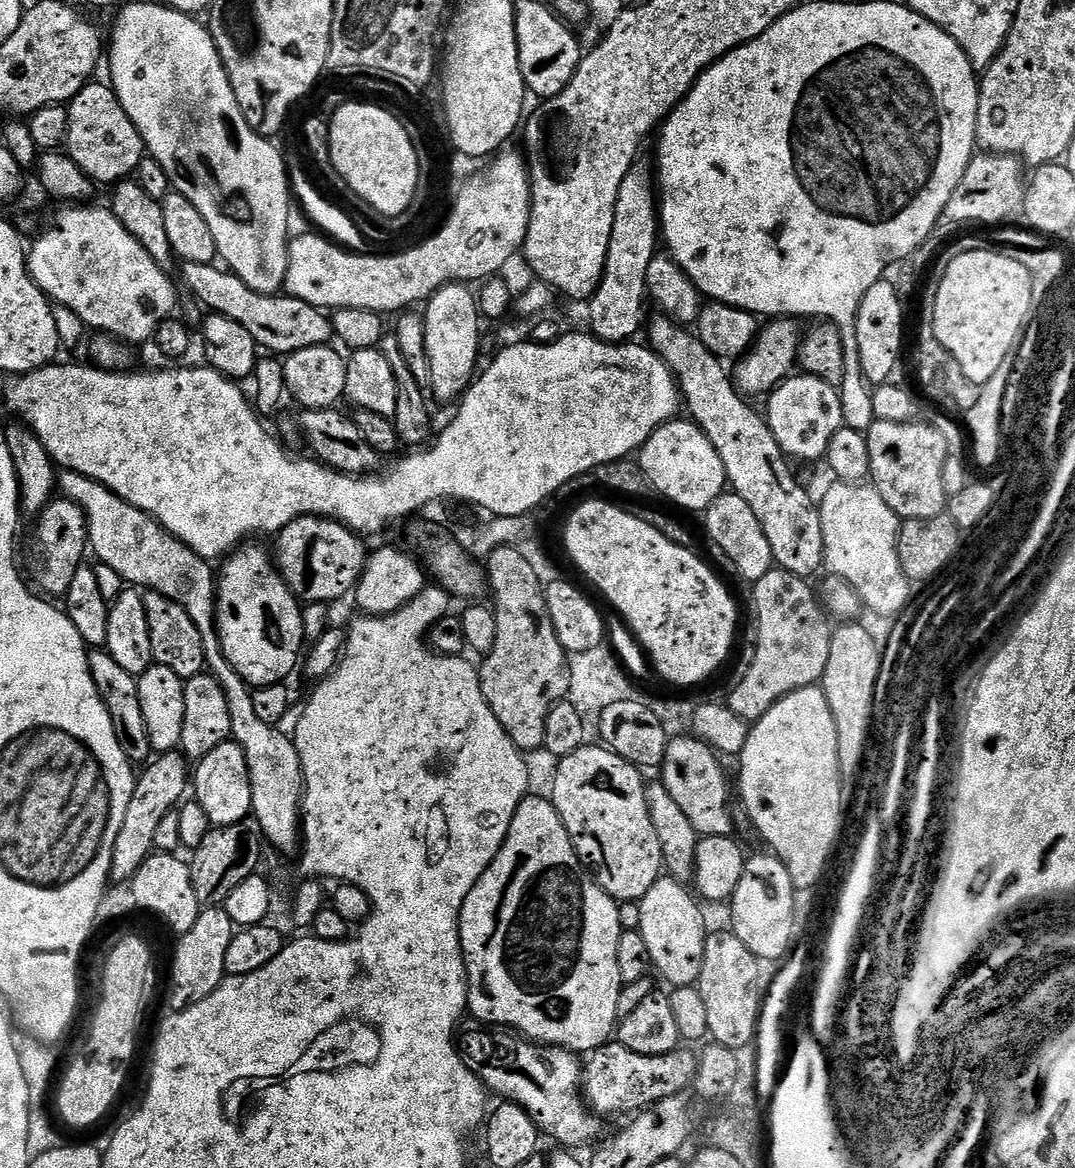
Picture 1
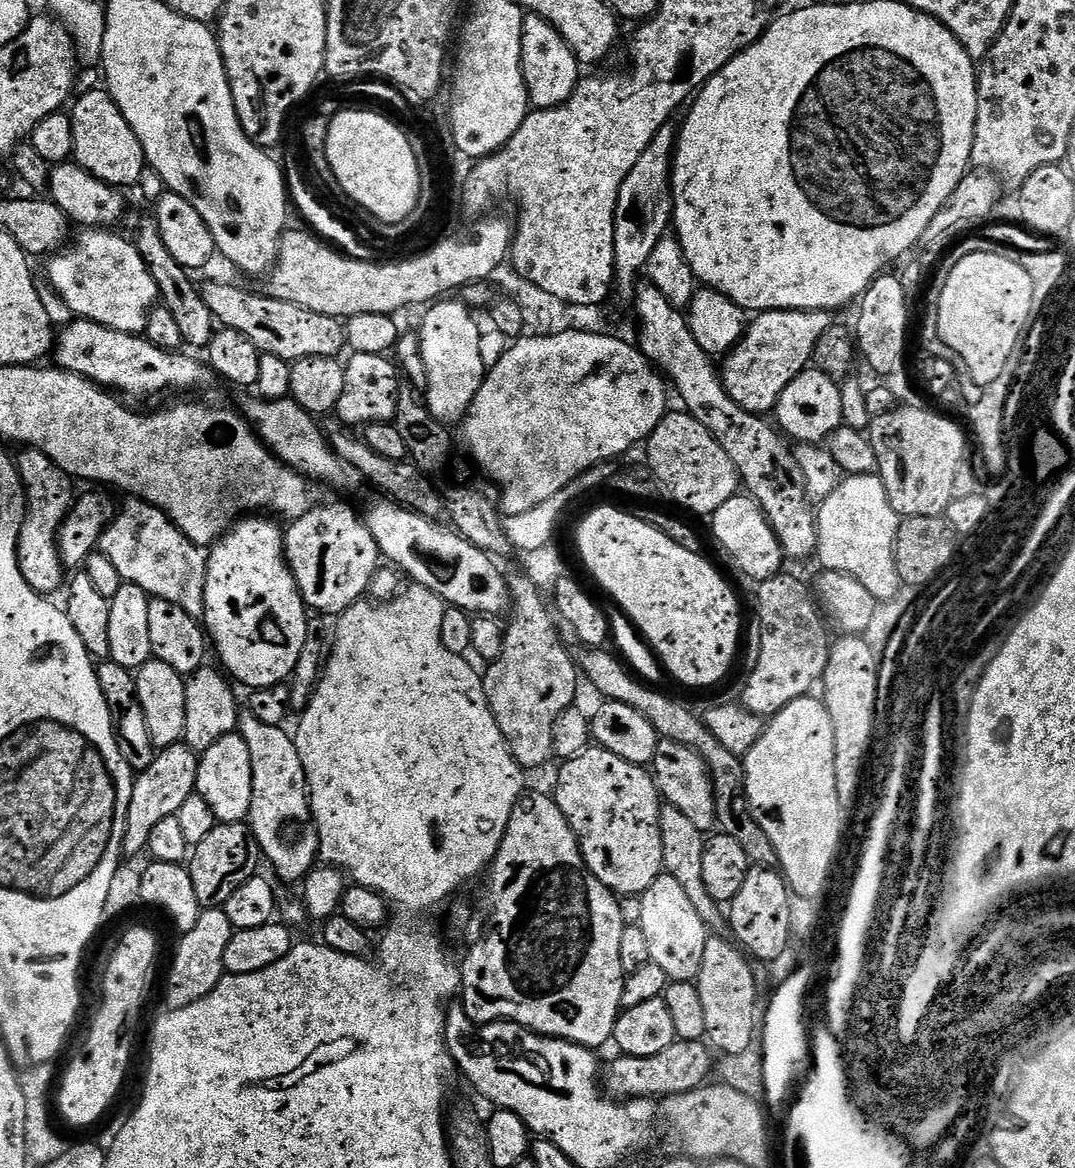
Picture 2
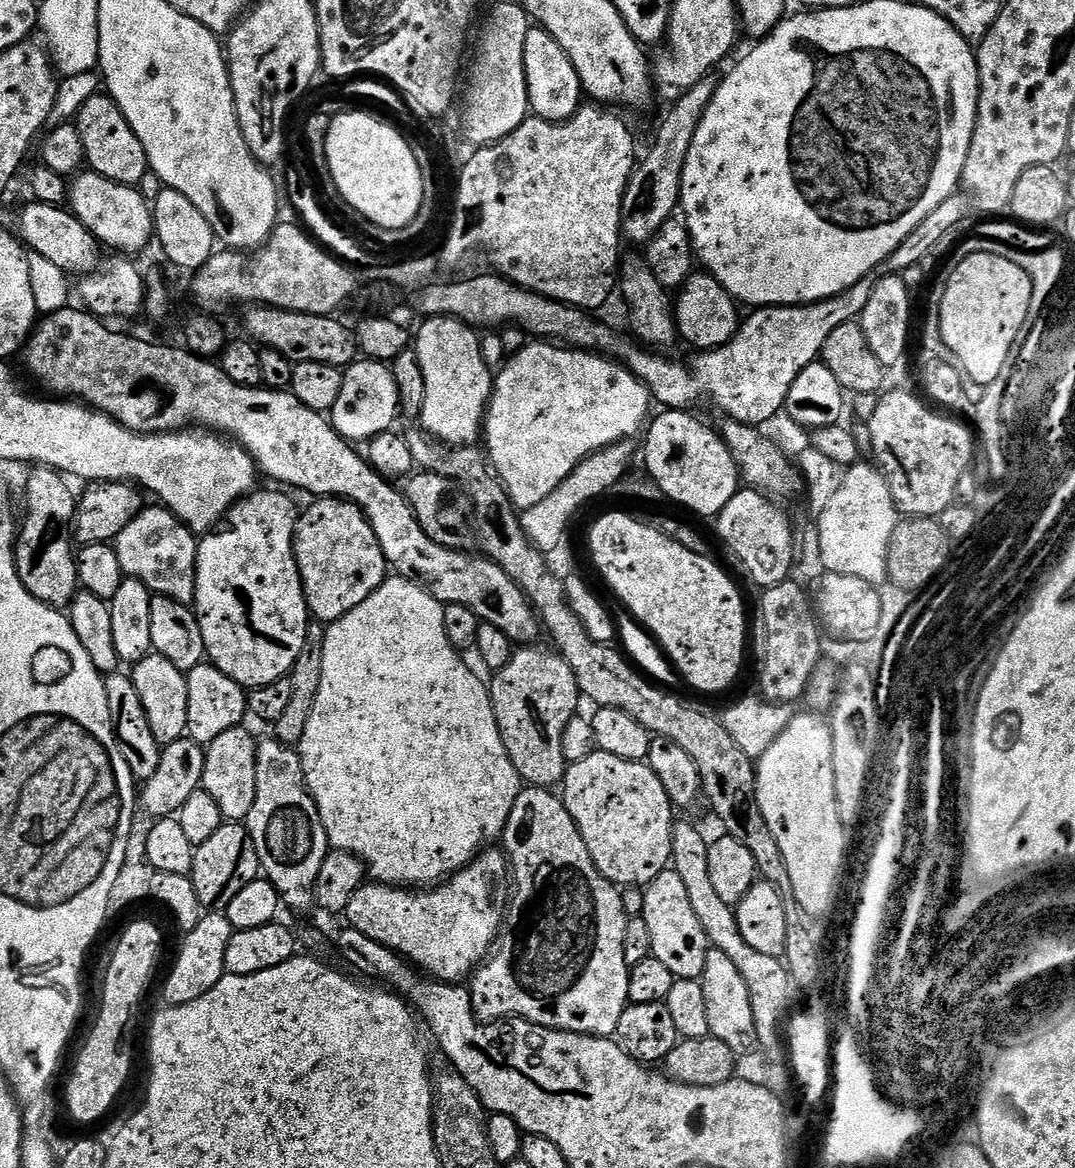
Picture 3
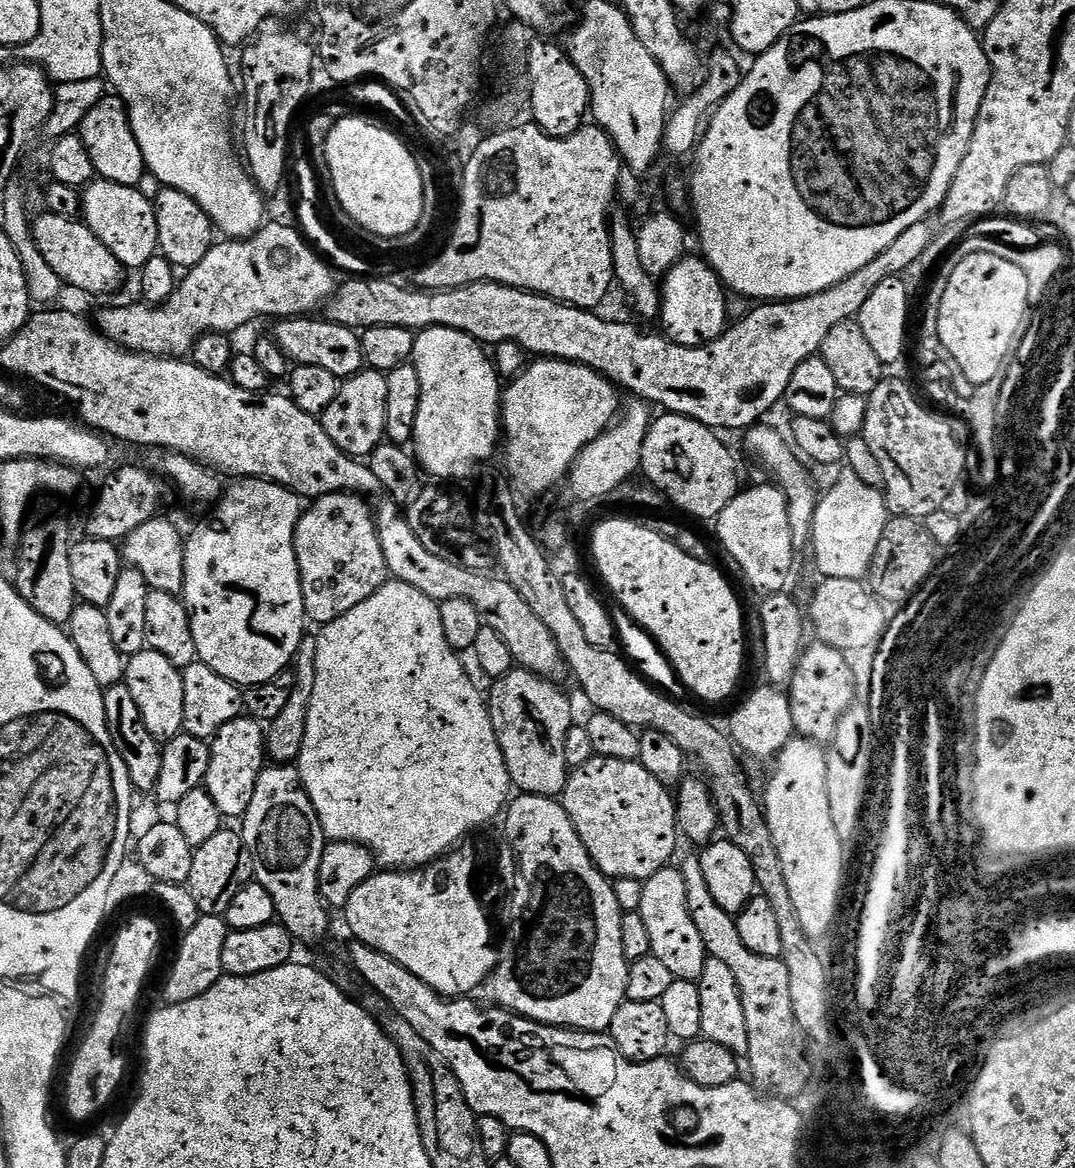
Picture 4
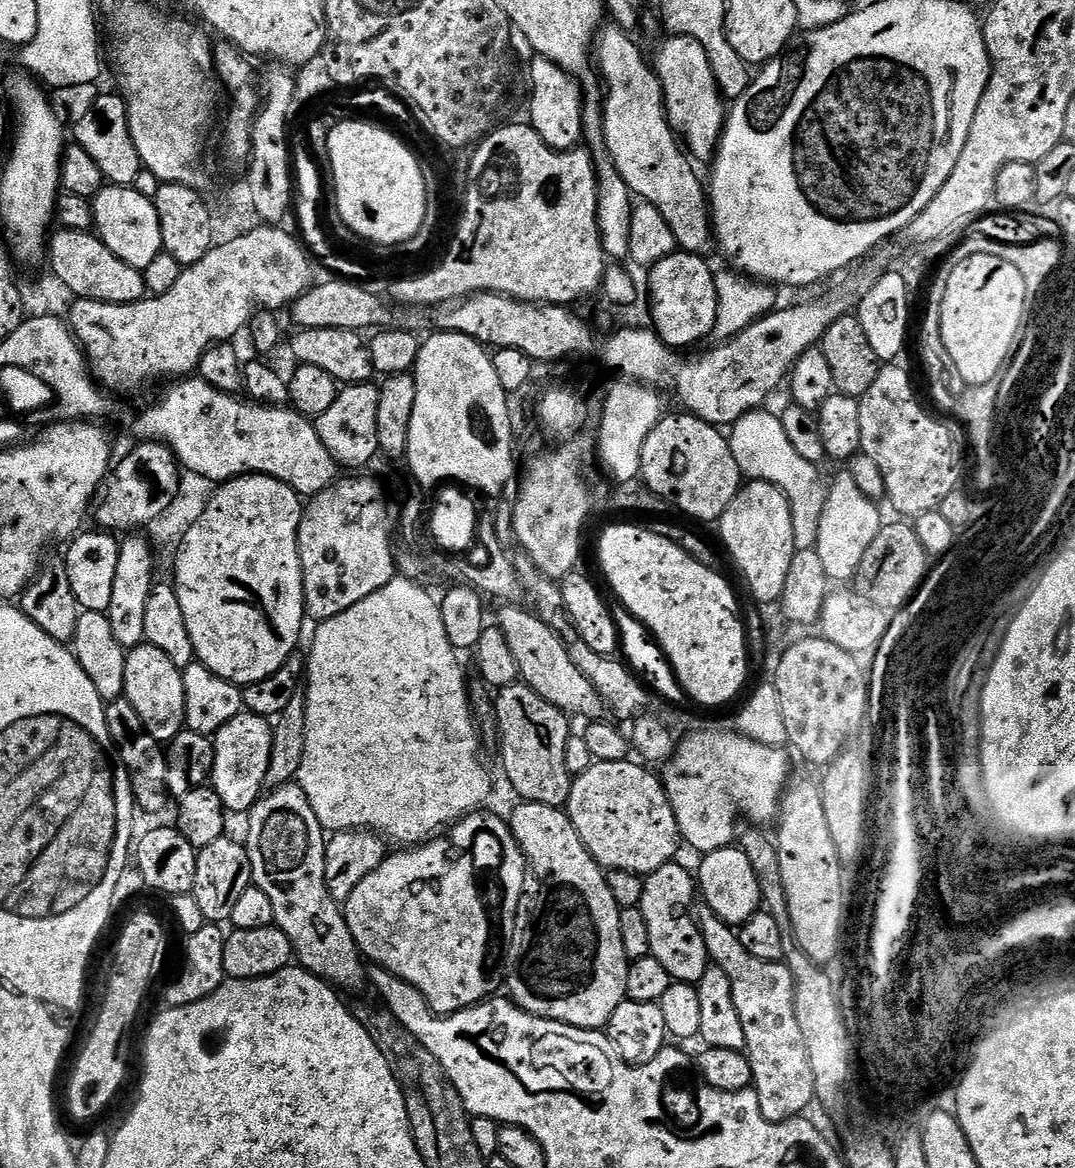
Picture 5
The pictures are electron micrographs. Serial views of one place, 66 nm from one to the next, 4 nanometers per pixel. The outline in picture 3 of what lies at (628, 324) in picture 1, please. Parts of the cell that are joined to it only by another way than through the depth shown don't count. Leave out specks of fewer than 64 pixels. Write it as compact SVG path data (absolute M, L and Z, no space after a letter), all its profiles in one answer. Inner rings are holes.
M713 75L699 80L694 87L687 89L678 102L667 112L659 124L654 140L645 156L639 159L632 176L628 180L623 194L622 210L620 211L621 237L634 246L645 245L653 234L665 222L673 217L680 201L682 166L685 165L686 154L689 153L690 142L693 141L694 130L705 113L706 106L712 101L719 81Z

